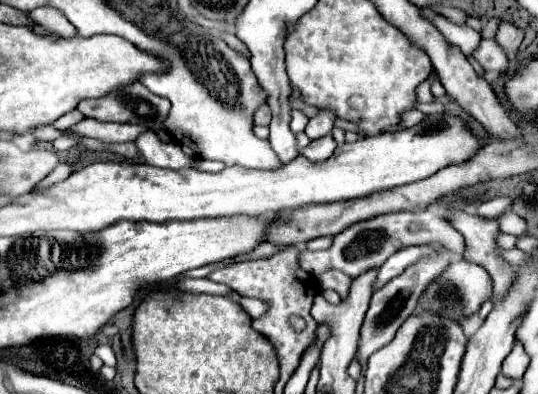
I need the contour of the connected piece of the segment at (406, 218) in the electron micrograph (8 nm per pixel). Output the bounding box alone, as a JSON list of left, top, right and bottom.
[300,208,466,278]

